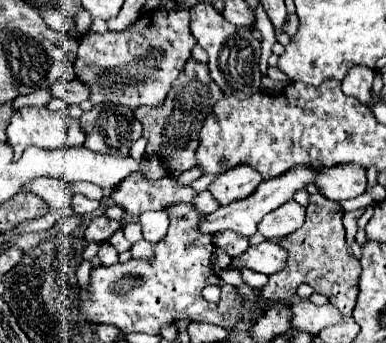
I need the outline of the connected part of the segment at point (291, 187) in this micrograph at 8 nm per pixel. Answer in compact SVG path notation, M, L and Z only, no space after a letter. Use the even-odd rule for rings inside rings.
M299 165L299 169L291 169L291 173L283 173L275 179L269 179L269 181L263 181L263 185L259 185L259 189L251 195L251 197L245 197L245 199L239 199L239 201L233 201L231 205L227 207L221 207L219 211L207 215L201 223L199 223L199 229L203 233L219 233L219 231L225 231L225 229L231 229L235 233L241 233L245 237L251 237L257 233L257 225L259 221L269 213L273 211L277 205L283 205L287 203L296 191L305 189L309 183L315 183L315 177L319 173L315 173L315 169L303 169L303 165Z

